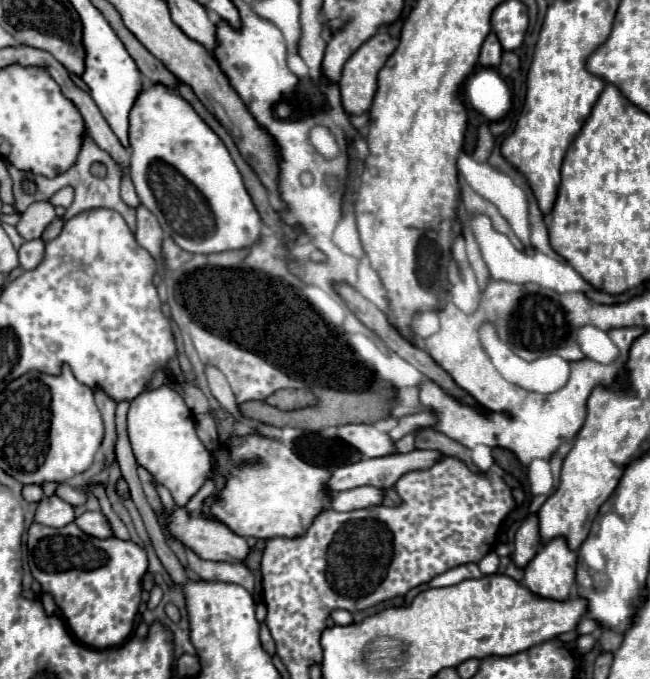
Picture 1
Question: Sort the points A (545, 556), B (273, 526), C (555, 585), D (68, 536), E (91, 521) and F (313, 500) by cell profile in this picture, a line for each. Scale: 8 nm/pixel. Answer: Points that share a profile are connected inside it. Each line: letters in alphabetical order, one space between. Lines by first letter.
A C
B F
D
E

